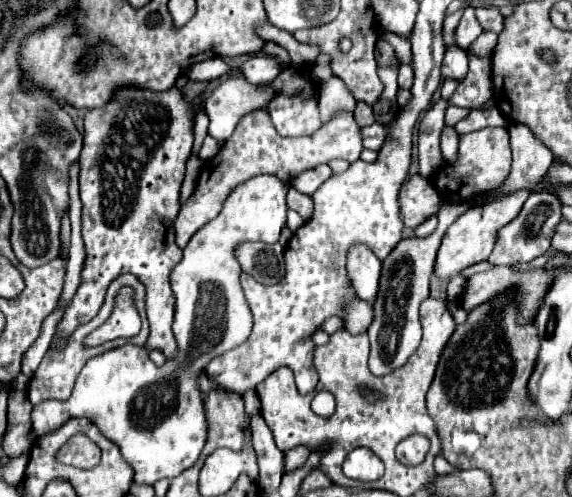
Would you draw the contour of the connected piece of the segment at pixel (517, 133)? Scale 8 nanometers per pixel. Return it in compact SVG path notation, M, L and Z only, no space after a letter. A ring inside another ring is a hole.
M511 122L511 150L513 150L513 168L507 182L497 192L515 192L529 188L533 190L543 178L553 160L553 154L535 134L525 126Z

